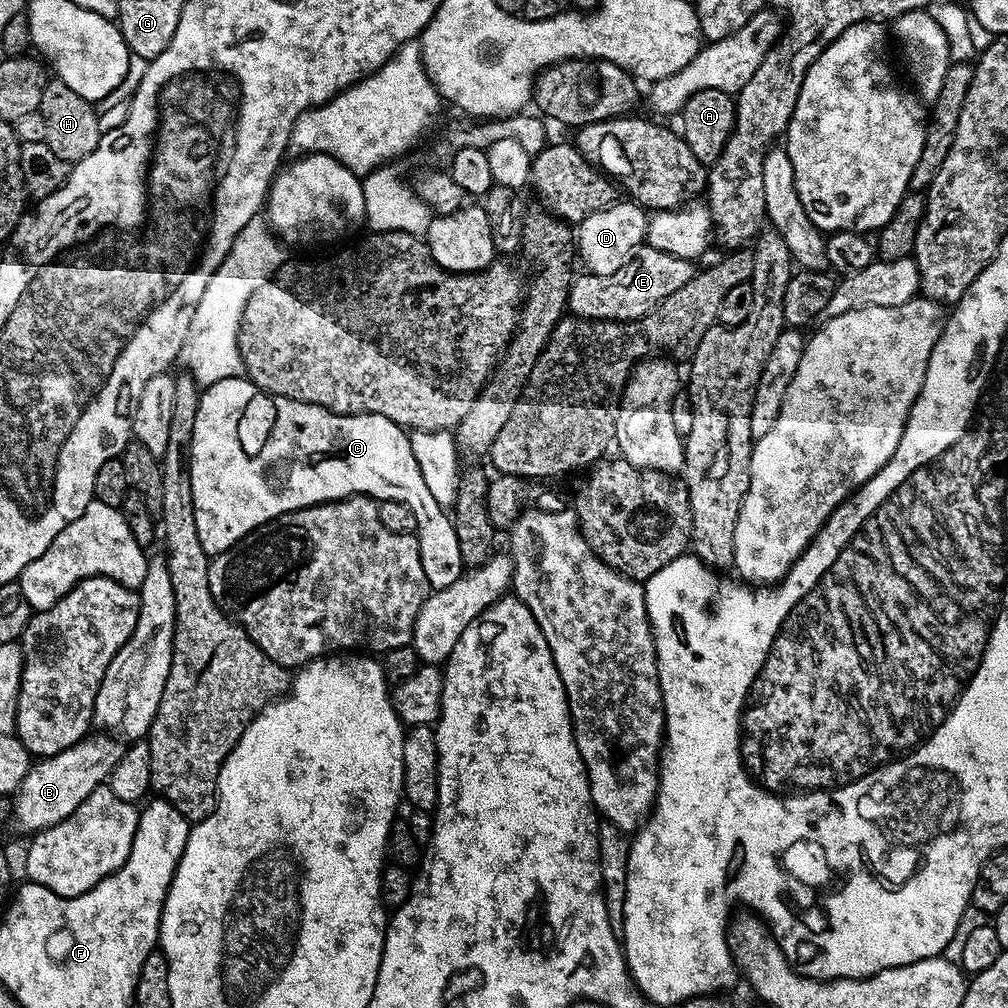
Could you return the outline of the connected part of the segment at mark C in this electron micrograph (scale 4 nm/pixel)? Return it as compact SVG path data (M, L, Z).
M231 376L222 382L214 382L201 391L198 414L194 418L194 438L190 450L190 490L194 490L194 526L198 526L198 542L202 542L202 550L206 550L209 558L217 556L219 552L225 552L230 546L238 543L247 532L261 528L267 520L273 520L287 512L297 512L299 508L309 508L315 504L326 504L330 500L344 500L347 496L370 496L377 502L382 500L402 502L414 514L422 554L422 570L426 573L429 589L454 586L454 582L458 582L458 578L466 571L462 550L458 550L458 534L452 525L452 517L441 504L434 502L434 494L426 490L422 470L418 470L418 462L414 462L414 450L409 433L399 424L390 422L390 418L382 418L382 414L343 416L322 406L298 402L285 396L269 396L268 393L261 392L251 380L240 376Z

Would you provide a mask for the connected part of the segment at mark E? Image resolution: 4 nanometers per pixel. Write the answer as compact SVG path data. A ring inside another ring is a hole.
M644 246L614 274L577 275L568 287L567 311L581 320L637 320L658 307L674 290L682 290L698 271L697 265L683 256L666 254Z

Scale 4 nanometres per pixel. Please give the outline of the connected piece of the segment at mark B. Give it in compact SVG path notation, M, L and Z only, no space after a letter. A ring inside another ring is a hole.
M89 735L58 754L43 757L29 769L14 796L14 820L20 823L22 831L35 834L70 818L70 814L82 806L84 799L107 781L120 761L122 748L107 740L112 739L107 735L96 735L100 736Z

